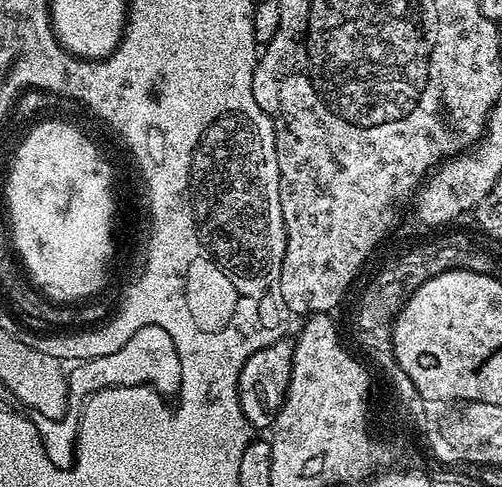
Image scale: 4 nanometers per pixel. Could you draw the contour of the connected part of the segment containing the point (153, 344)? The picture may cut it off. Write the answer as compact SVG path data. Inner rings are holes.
M146 325L140 331L131 332L131 339L126 345L120 348L113 348L110 351L110 353L94 355L94 363L89 363L88 361L88 365L84 365L84 367L80 367L80 371L76 371L78 375L74 377L76 381L72 381L72 383L78 383L78 377L80 377L80 393L93 393L114 386L136 385L166 387L166 397L173 396L179 392L177 345L165 328L158 327L157 325Z

